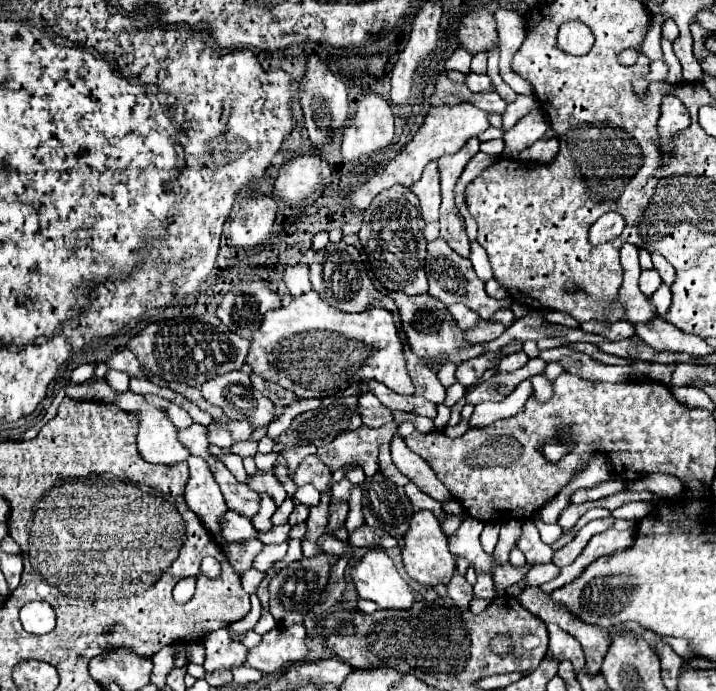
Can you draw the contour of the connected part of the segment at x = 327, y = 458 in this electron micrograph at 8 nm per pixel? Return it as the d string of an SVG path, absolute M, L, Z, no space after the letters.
M389 422L381 428L359 428L355 432L347 432L337 436L331 444L317 448L317 456L331 468L337 470L345 464L353 464L353 458L367 477L372 477L379 469L378 455L381 442L391 442L397 432L397 422Z

